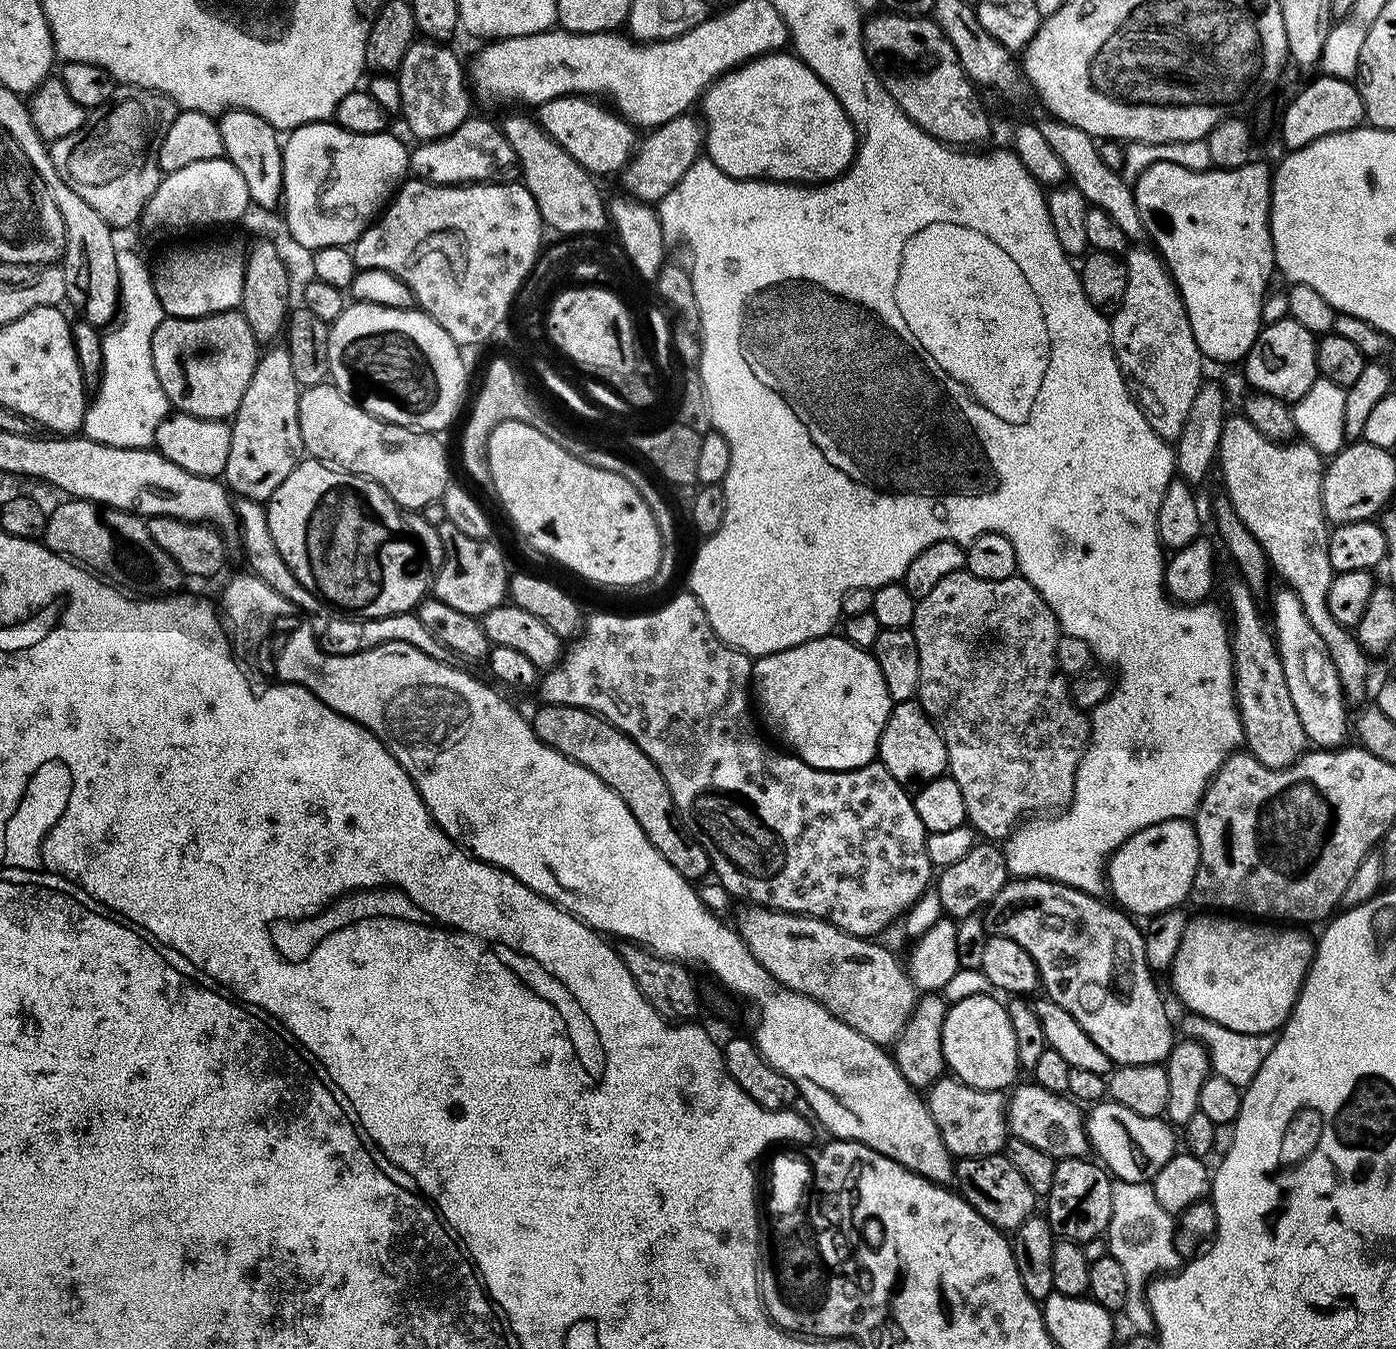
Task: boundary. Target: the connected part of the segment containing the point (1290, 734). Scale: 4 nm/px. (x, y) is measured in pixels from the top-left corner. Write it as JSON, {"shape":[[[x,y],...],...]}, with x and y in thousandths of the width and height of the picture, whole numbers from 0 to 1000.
{"shape":[[[883,430],[880,436],[878,454],[881,457],[883,499],[885,503],[885,525],[888,528],[891,552],[893,557],[905,568],[923,569],[934,560],[938,551],[927,525],[926,518],[924,517],[912,469],[907,460],[905,463],[903,457],[900,443],[890,430]]]}

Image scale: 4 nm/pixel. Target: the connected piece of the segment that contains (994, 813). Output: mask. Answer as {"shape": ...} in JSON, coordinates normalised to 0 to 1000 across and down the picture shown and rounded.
{"shape":[[[693,423],[681,426],[681,428],[675,428],[663,443],[656,446],[656,454],[653,459],[655,476],[658,476],[658,494],[659,494],[659,512],[658,521],[662,525],[665,534],[673,541],[673,546],[679,557],[679,572],[683,580],[686,580],[686,586],[689,586],[689,595],[692,595],[693,610],[703,620],[711,624],[718,623],[729,611],[737,603],[742,603],[744,599],[761,600],[765,598],[769,589],[771,569],[779,554],[781,534],[775,526],[768,519],[766,507],[758,497],[756,491],[756,480],[760,473],[759,462],[752,452],[751,447],[744,440],[742,435],[737,430],[729,426],[717,430],[698,428]]]}

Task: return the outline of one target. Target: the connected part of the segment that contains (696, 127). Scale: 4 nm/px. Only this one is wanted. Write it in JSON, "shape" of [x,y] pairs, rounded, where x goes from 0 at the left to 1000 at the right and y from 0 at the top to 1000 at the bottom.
{"shape":[[[490,84],[463,99],[462,104],[461,102],[444,132],[448,138],[446,140],[451,145],[461,150],[472,150],[501,118],[504,110],[504,93],[499,87],[495,86],[495,84]]]}

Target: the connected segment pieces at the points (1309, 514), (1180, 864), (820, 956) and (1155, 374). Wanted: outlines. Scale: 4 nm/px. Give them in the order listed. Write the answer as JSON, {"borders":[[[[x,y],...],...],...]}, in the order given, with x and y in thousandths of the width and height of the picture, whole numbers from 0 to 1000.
{"borders":[[[[890,307],[880,308],[875,319],[875,328],[872,337],[872,348],[877,355],[877,360],[880,363],[878,369],[884,375],[884,378],[898,396],[900,401],[905,405],[908,411],[908,417],[912,425],[915,424],[920,430],[922,435],[932,444],[933,451],[938,463],[950,477],[950,482],[955,489],[956,496],[958,498],[963,517],[974,519],[977,516],[977,509],[980,507],[981,487],[974,480],[971,471],[963,463],[957,460],[956,455],[953,455],[951,441],[956,426],[953,418],[953,410],[951,407],[951,397],[953,395],[952,386],[948,384],[947,375],[947,357],[948,357],[949,342],[945,335],[936,328],[917,328],[905,324],[896,315]]],[[[847,607],[821,612],[821,615],[815,615],[815,618],[810,620],[794,636],[792,655],[795,661],[797,658],[796,666],[814,681],[828,679],[846,672],[849,669],[847,667],[850,668],[854,663],[859,638],[856,610]]],[[[537,669],[527,679],[526,687],[533,697],[536,706],[548,718],[560,732],[571,735],[573,738],[586,743],[597,755],[606,761],[615,764],[623,772],[631,775],[641,775],[642,771],[650,760],[653,749],[656,747],[658,733],[653,730],[648,715],[642,712],[636,703],[617,694],[610,694],[602,688],[585,679],[575,679],[571,676],[558,676],[557,673],[549,673],[547,670]]],[[[819,182],[809,183],[804,191],[805,196],[808,199],[807,221],[804,221],[804,227],[795,237],[797,259],[808,287],[811,288],[811,293],[813,294],[814,299],[819,303],[821,313],[824,313],[825,318],[832,325],[842,328],[847,322],[847,317],[850,316],[855,294],[858,292],[863,281],[864,268],[860,263],[858,254],[855,254],[855,245],[852,245],[852,236],[851,231],[848,229],[848,222],[842,214],[842,210],[840,208],[837,196],[824,183],[822,183],[823,185],[817,183]]]]}

